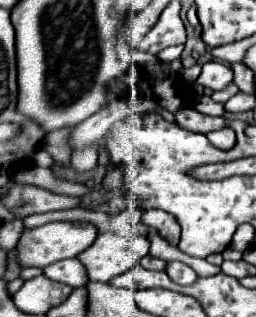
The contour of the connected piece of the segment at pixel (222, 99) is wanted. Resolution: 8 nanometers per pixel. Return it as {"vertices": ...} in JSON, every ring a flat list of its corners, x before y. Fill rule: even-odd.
{"vertices":[[232,82,226,89,214,92,211,98,215,102,225,104,229,100,229,98,234,96,238,91,238,87]]}

